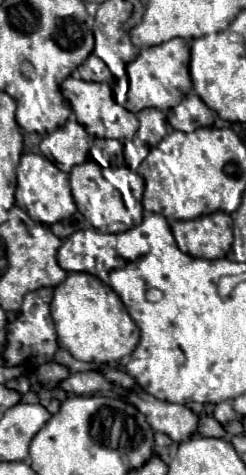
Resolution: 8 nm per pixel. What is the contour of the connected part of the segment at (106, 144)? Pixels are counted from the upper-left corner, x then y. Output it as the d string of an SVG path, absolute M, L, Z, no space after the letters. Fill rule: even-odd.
M94 139L93 146L90 149L90 156L102 168L108 168L111 165L114 167L124 167L126 165L124 155L122 155L122 143L116 139Z

